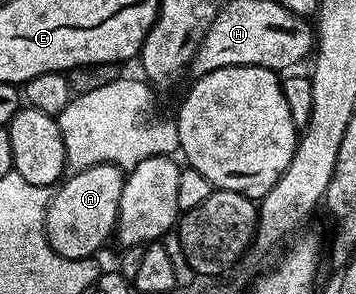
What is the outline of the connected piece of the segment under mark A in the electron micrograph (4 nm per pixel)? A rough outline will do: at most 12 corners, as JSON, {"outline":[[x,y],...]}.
{"outline":[[124,172],[68,174],[47,207],[47,240],[90,259],[112,238]]}

